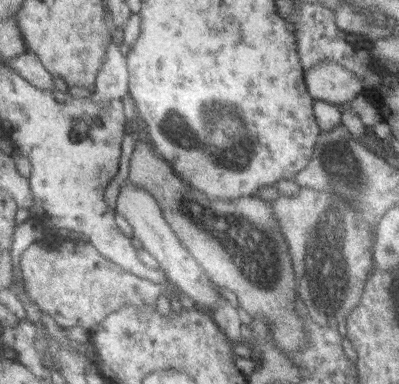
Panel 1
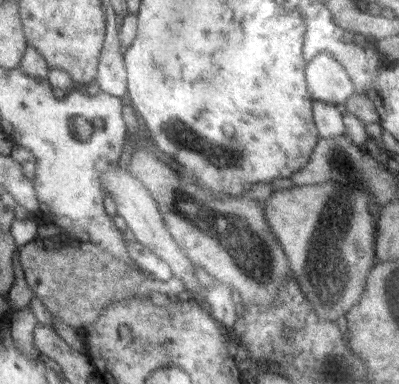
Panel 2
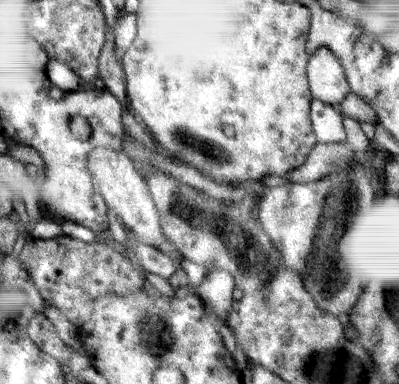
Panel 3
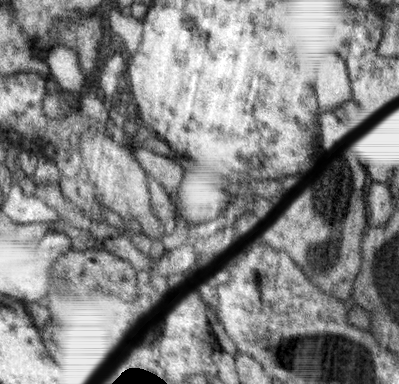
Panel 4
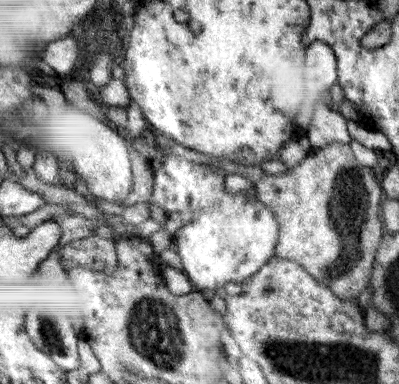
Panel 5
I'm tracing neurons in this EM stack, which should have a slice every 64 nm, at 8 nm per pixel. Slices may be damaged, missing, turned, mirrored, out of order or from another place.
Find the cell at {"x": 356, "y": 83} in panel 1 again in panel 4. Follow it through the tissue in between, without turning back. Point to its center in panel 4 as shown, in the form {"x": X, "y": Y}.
{"x": 333, "y": 87}

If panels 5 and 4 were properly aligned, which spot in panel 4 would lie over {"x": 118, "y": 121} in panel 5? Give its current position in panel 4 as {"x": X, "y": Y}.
{"x": 126, "y": 130}

